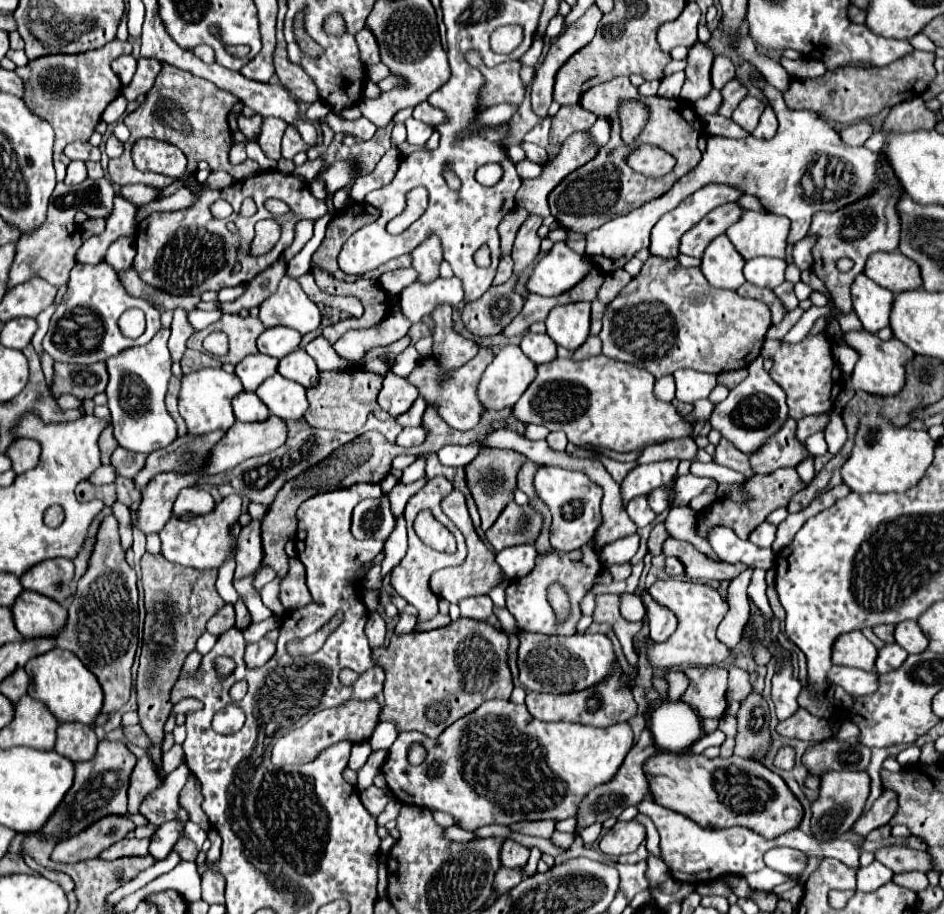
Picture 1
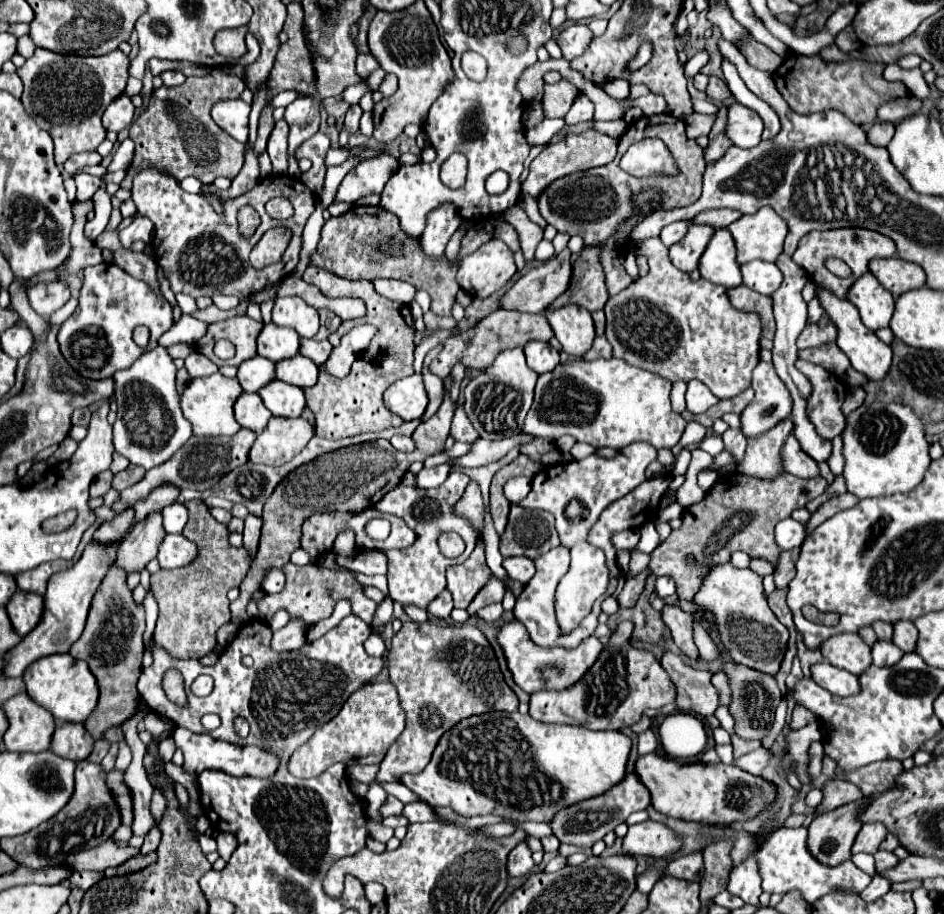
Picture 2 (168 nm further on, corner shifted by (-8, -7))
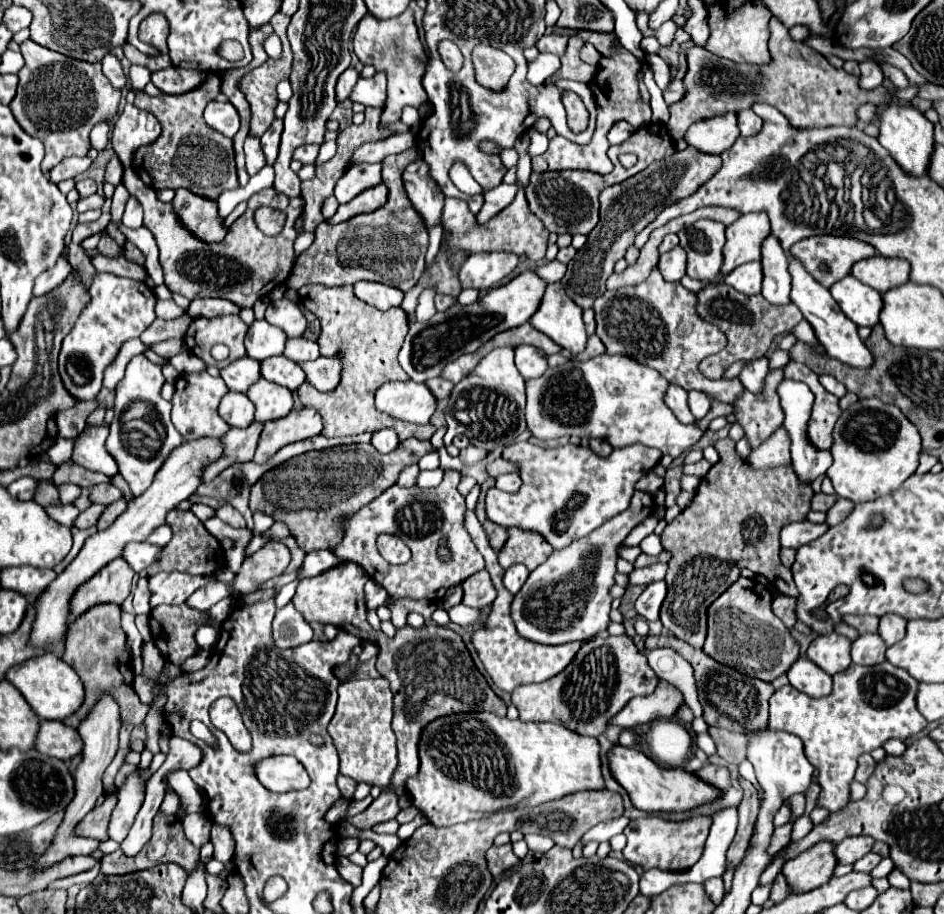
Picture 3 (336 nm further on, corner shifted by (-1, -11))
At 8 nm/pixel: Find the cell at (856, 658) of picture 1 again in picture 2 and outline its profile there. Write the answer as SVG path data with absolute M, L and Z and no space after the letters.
M837 633L823 641L819 649L831 665L853 675L861 675L871 665L871 647L857 633Z

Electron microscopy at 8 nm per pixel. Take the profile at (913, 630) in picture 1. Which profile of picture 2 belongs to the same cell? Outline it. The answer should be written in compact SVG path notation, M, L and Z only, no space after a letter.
M897 621L893 623L893 643L903 649L905 653L911 653L917 643L917 627L911 621Z

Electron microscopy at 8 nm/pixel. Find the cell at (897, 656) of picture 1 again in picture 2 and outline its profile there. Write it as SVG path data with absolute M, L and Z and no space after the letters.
M875 641L875 645L871 647L871 655L873 655L873 665L877 667L891 667L893 663L897 663L903 657L903 651L891 643L891 641Z

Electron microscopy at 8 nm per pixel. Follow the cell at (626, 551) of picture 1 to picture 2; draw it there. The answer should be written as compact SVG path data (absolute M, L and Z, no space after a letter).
M651 521L645 523L645 527L641 527L641 541L639 541L637 549L643 553L651 553L659 545L661 545L661 539L659 539L659 533L655 529L655 523L651 523Z

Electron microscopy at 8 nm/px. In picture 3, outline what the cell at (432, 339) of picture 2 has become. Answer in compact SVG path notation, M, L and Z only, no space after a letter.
M524 271L518 277L514 277L510 283L490 289L480 301L468 307L456 303L454 307L436 313L428 323L412 321L398 357L402 369L408 373L412 381L418 383L436 377L438 371L442 371L442 367L446 365L446 361L456 359L462 353L476 351L482 343L492 339L496 333L528 323L534 311L538 311L546 285L548 283L542 277L538 277L534 271Z

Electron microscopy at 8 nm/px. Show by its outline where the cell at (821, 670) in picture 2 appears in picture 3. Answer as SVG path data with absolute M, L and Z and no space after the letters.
M800 657L788 669L786 675L792 687L810 697L826 697L832 691L832 677L826 671L822 671L816 663L812 663L808 657Z

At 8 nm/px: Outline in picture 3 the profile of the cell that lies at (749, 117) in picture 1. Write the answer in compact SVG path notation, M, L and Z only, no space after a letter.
M724 113L714 119L704 119L704 121L694 123L688 129L684 139L688 141L688 145L692 145L700 151L720 155L722 151L730 149L738 137L740 137L738 115Z

